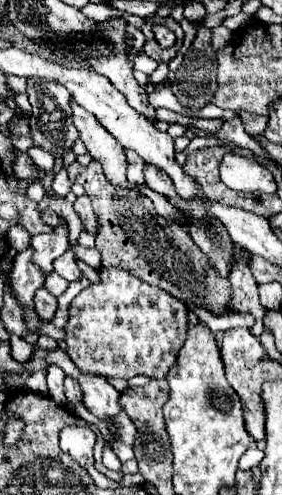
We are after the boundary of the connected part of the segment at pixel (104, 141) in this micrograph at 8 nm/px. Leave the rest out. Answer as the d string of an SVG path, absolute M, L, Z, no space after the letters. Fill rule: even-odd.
M73 98L69 104L71 104L73 124L79 132L79 138L87 146L89 154L101 162L109 182L115 182L115 184L127 186L127 188L133 186L127 180L125 148L119 146L119 142L115 142L115 138L111 138L111 134L107 134L107 130L103 130L103 126L99 126L99 120L91 112L83 110Z

